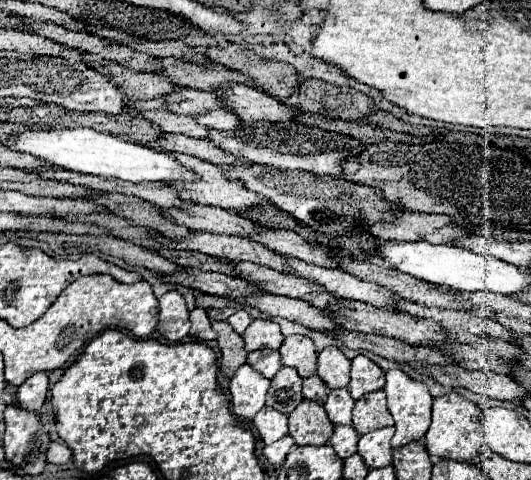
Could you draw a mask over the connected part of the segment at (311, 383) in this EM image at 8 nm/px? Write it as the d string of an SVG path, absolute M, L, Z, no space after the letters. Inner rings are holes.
M310 376L304 378L304 390L302 390L306 400L314 400L314 402L322 402L328 396L328 386L320 380L320 376Z

